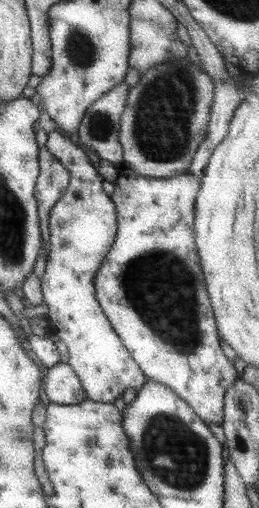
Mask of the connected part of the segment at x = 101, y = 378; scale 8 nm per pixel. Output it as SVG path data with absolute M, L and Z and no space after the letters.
M54 129L48 137L48 151L52 151L72 173L68 193L52 209L50 255L42 277L46 305L50 309L48 323L56 329L56 337L68 347L68 363L82 381L88 399L114 405L128 387L142 391L150 381L128 351L126 343L122 343L120 333L98 299L96 275L102 271L104 259L118 239L120 213L116 201L104 191L104 177L90 163L90 157L86 155L86 149L78 145L78 139L64 137L64 131L60 129Z

